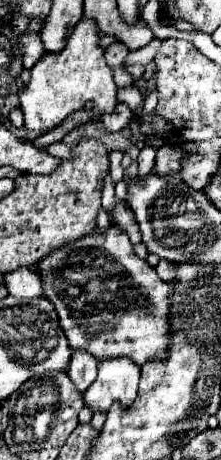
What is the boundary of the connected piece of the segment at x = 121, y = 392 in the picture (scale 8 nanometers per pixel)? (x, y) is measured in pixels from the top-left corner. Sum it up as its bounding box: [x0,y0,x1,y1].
[83,359,141,413]

